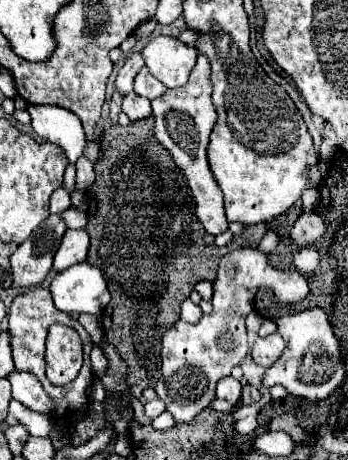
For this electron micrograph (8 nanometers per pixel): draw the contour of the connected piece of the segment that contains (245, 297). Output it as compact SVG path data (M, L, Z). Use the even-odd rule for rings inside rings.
M239 248L229 252L227 256L221 258L219 262L219 274L215 280L215 294L213 294L213 312L203 316L197 324L187 324L185 320L175 322L169 330L163 332L161 336L161 378L155 384L157 396L165 402L167 412L173 416L175 424L187 424L191 422L203 408L211 404L215 398L215 386L221 378L229 376L235 366L239 366L247 352L247 330L245 330L245 318L251 312L251 302L257 292L257 288L271 288L275 298L279 302L291 304L291 302L301 302L309 294L306 278L298 271L283 271L273 268L257 248Z

